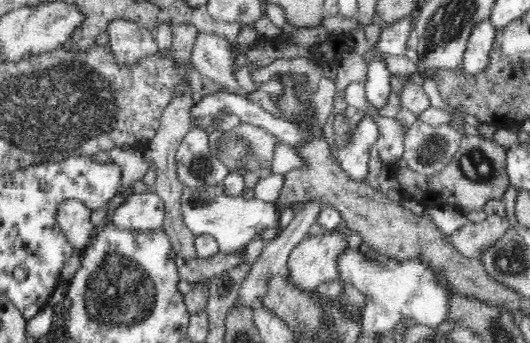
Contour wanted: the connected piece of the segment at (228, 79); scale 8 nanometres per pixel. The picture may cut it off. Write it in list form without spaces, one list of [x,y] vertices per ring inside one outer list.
[[[199,32],[191,51],[191,63],[199,73],[221,83],[225,91],[245,95],[233,75],[233,63],[237,58],[234,49],[233,41]]]

